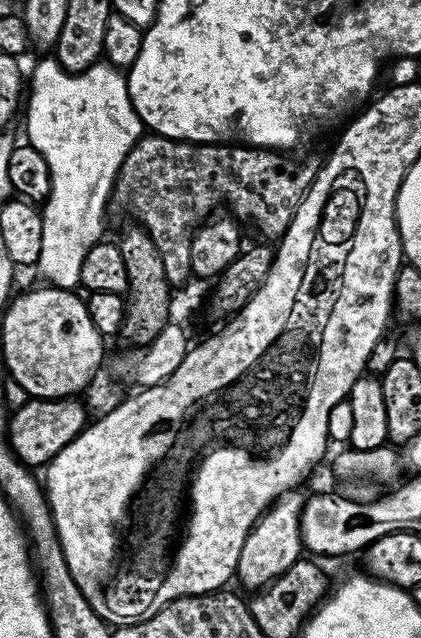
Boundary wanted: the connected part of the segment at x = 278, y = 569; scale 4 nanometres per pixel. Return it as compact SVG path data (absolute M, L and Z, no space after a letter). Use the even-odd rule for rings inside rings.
M293 490L282 496L260 521L252 527L252 533L242 546L242 554L238 558L235 579L241 580L252 590L263 590L272 581L277 580L282 573L302 556L302 537L300 534L300 514L304 511L305 497L299 496L299 491Z

